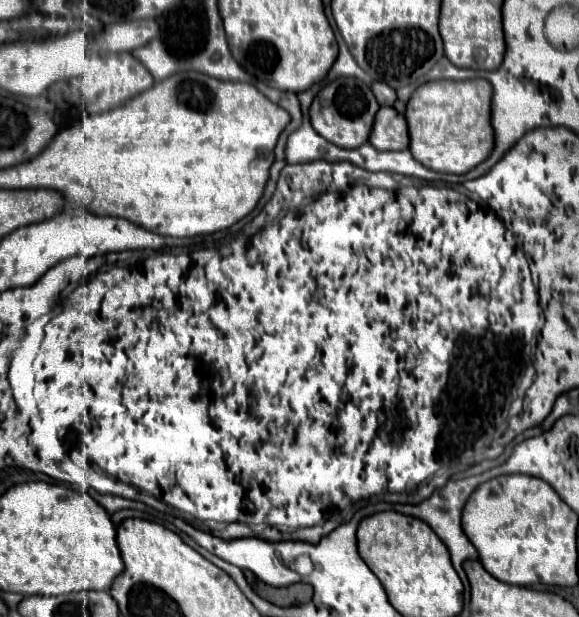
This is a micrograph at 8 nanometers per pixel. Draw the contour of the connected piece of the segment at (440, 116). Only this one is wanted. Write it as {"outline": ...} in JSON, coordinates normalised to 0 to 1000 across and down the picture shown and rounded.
{"outline":[[[839,128],[808,131],[743,131],[725,138],[701,167],[701,199],[708,219],[708,248],[732,271],[756,280],[805,280],[850,245],[846,206],[850,141]]]}

